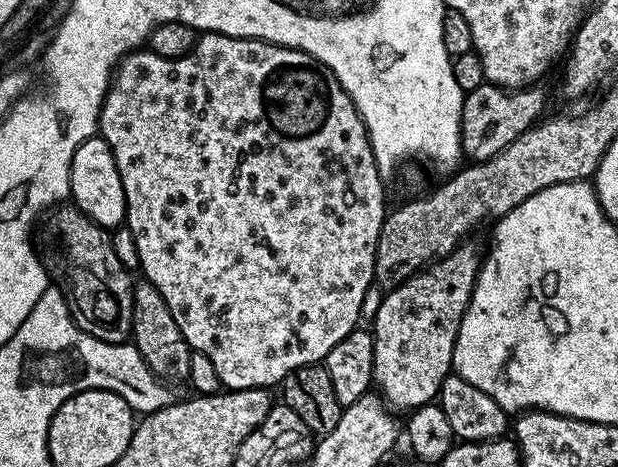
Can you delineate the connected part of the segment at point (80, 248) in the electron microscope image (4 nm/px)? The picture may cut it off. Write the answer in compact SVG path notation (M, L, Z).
M55 205L45 212L46 224L36 231L36 250L46 257L54 239L54 252L48 259L48 275L64 293L71 317L84 333L109 343L125 343L131 338L132 297L131 272L116 257L111 232L92 221L79 207Z

